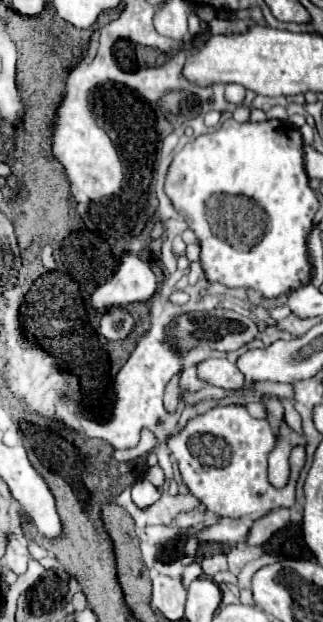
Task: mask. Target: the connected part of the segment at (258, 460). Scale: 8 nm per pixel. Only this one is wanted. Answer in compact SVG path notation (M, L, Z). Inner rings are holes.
M238 404L210 408L208 412L190 420L182 432L174 434L168 440L168 448L178 462L184 484L200 500L200 504L204 504L206 510L214 512L220 518L242 518L248 522L256 522L280 506L292 508L296 502L296 483L306 461L305 448L295 446L292 449L289 458L291 467L289 481L284 488L274 488L268 482L268 454L274 450L274 446L276 446L276 434L272 430L270 422L252 418L248 414L248 410L244 406L238 406Z

